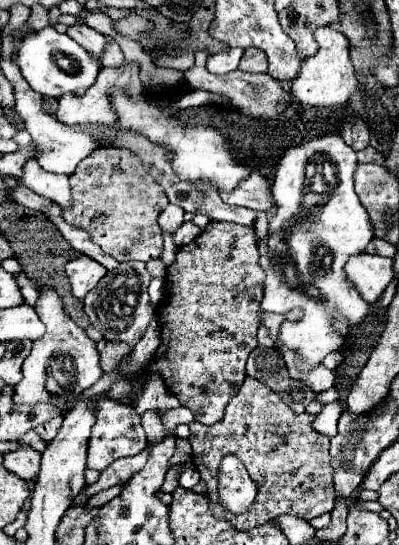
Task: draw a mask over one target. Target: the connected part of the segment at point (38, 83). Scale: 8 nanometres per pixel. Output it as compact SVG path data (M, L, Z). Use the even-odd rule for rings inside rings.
M53 26L43 30L27 30L17 48L17 66L27 84L47 98L61 98L67 92L83 94L91 86L91 66L97 66L83 48L67 34L57 32Z

